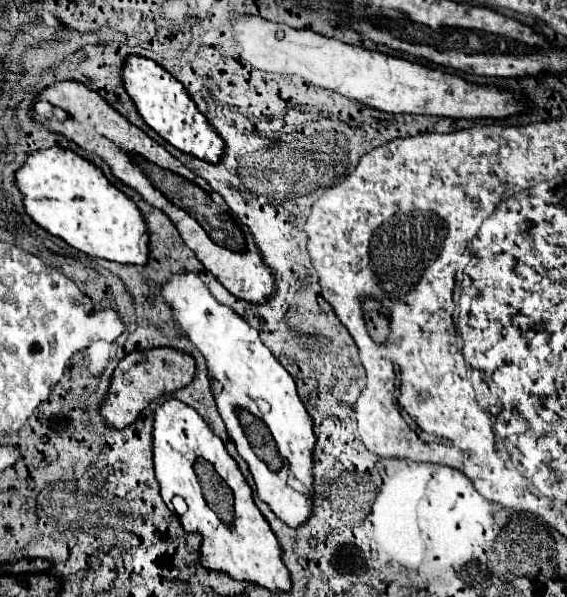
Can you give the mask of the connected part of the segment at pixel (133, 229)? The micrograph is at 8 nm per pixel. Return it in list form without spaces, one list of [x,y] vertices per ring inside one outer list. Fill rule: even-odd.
[[[60,146],[36,150],[16,172],[16,186],[24,194],[24,206],[30,218],[50,234],[66,240],[76,250],[120,264],[144,266],[148,262],[148,228],[144,226],[144,216],[140,216],[136,204],[124,192],[120,192],[114,184],[108,182],[100,168],[96,168],[90,160],[82,158],[80,154]]]

